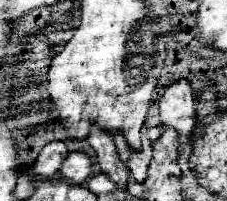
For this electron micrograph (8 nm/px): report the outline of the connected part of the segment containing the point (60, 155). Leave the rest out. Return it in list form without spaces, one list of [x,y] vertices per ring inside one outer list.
[[[52,141],[52,143],[44,145],[40,155],[36,157],[32,173],[40,175],[40,179],[48,179],[48,177],[58,173],[58,169],[62,167],[66,157],[68,157],[66,143],[64,141]]]

